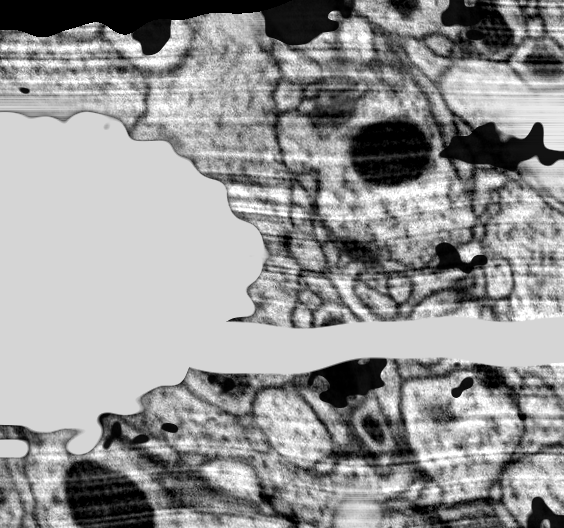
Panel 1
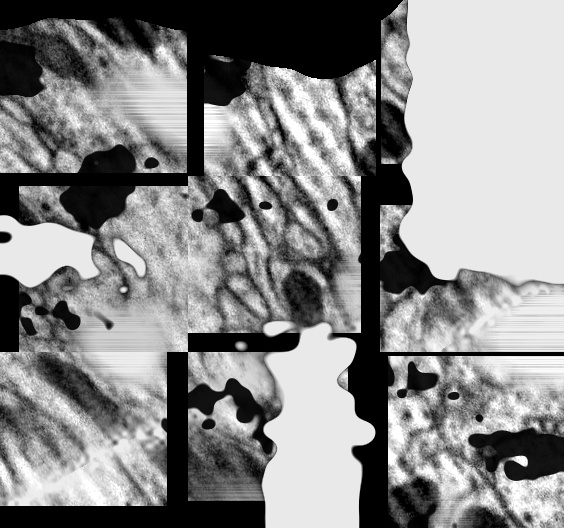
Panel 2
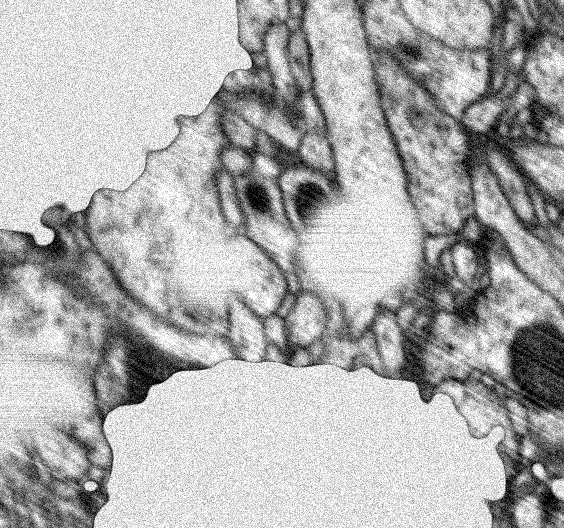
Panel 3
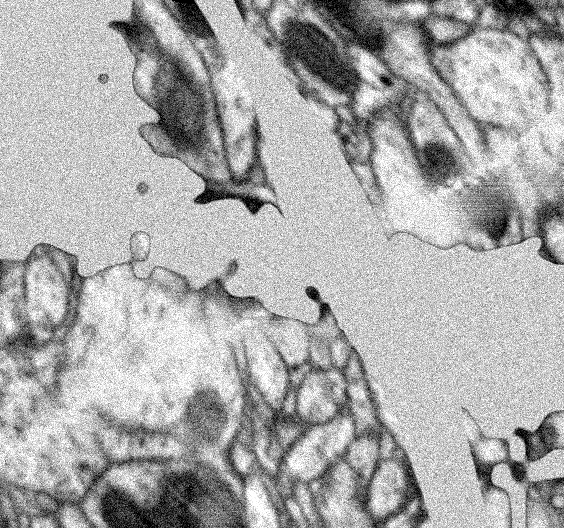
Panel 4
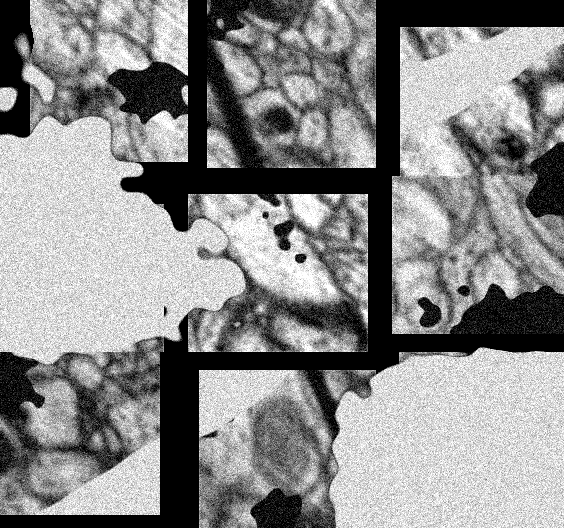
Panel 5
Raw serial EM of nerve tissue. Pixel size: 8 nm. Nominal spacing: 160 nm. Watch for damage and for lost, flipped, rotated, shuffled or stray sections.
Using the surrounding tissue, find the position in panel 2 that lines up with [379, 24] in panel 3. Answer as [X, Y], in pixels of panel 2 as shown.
[366, 137]

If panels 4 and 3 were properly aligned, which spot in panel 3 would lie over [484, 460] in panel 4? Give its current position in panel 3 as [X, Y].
[432, 375]

